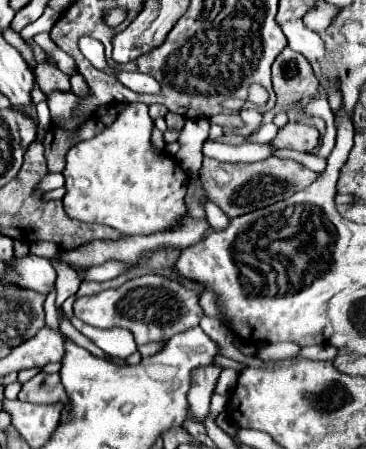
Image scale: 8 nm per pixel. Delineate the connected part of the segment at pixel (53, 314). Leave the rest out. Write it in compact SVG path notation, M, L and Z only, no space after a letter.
M56 288L50 292L50 296L44 302L45 323L46 326L52 326L52 330L60 332L58 324L58 312L56 312Z

